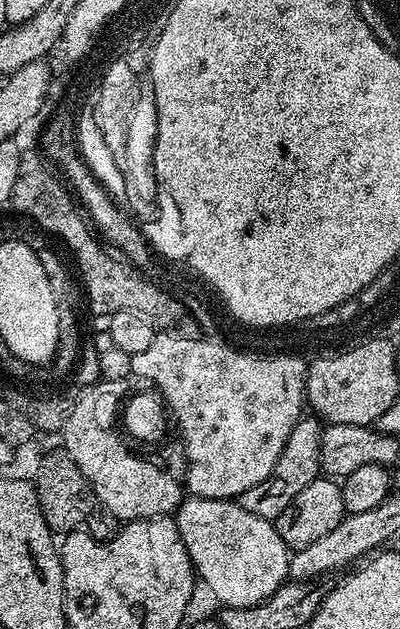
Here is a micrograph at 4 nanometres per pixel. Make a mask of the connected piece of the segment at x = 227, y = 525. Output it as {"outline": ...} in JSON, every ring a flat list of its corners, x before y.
{"outline":[[190,495,177,507,175,521,200,581,202,578,222,607,247,608,265,602,289,578,291,551,279,536,276,525,270,519,247,512,240,501]]}

